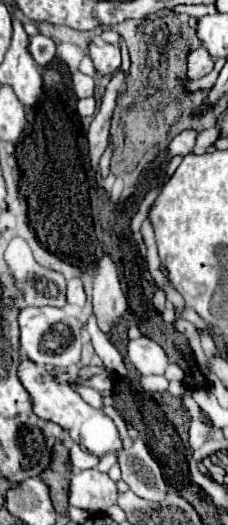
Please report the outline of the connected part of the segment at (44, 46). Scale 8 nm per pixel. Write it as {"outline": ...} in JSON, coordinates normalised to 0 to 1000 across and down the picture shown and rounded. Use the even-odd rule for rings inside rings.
{"outline":[[[184,63],[132,70],[132,105],[149,109],[149,116],[158,116],[167,128],[219,124],[219,116],[246,116],[254,112],[237,74],[228,70],[202,70]]]}

